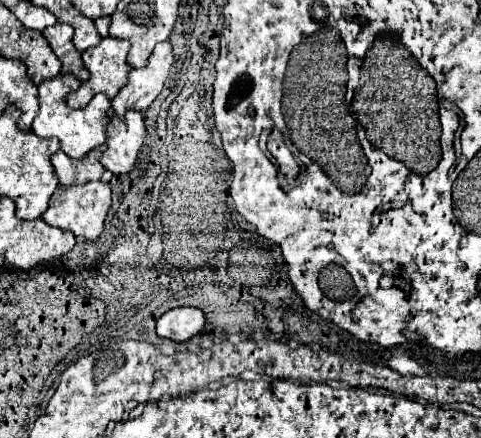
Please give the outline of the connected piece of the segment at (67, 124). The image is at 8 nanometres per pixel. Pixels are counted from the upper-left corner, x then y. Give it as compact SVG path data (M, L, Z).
M57 75L39 85L39 113L33 119L33 133L43 139L57 137L61 151L73 159L83 159L91 149L105 143L105 127L111 121L111 101L105 95L95 95L85 109L71 109L67 95L77 89L77 79L71 75Z

